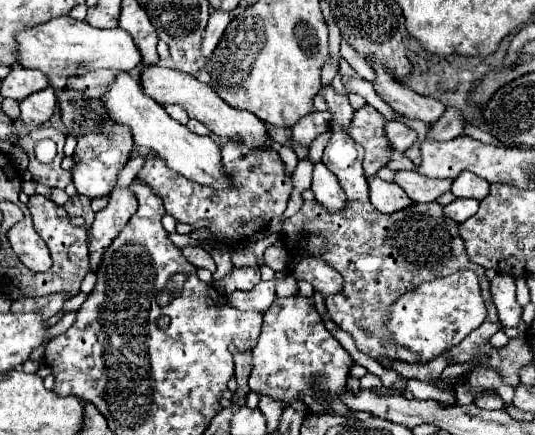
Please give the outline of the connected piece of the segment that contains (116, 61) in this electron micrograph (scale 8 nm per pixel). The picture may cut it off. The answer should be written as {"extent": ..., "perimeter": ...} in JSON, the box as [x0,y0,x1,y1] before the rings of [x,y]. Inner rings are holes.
{"extent":[17,16,141,90],"perimeter":[[[61,16],[49,20],[35,30],[25,30],[17,36],[17,44],[21,50],[19,66],[37,68],[47,74],[53,88],[61,90],[65,86],[65,78],[73,74],[87,74],[99,68],[115,68],[115,70],[133,70],[141,64],[141,52],[137,44],[123,28],[93,28],[85,20],[75,20],[71,16]]]}

